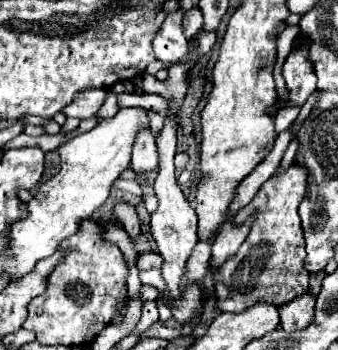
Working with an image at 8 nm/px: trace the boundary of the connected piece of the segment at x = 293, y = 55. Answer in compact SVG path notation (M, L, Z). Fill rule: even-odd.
M308 44L302 48L292 48L284 62L282 76L288 88L286 106L302 106L316 90L316 74L312 70L312 64L308 62Z

